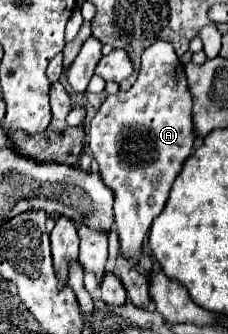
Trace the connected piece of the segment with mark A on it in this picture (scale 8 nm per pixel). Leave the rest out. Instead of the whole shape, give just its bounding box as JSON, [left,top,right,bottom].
[89,40,193,258]

